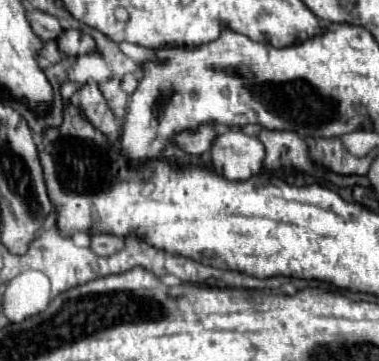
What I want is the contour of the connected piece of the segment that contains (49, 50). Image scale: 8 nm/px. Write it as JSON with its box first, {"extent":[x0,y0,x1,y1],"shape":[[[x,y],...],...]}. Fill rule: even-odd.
{"extent":[39,42,63,62],"shape":[[[43,42],[43,48],[41,48],[39,56],[45,58],[45,60],[49,60],[49,62],[57,62],[57,60],[63,58],[63,54],[57,48],[57,42]]]}

